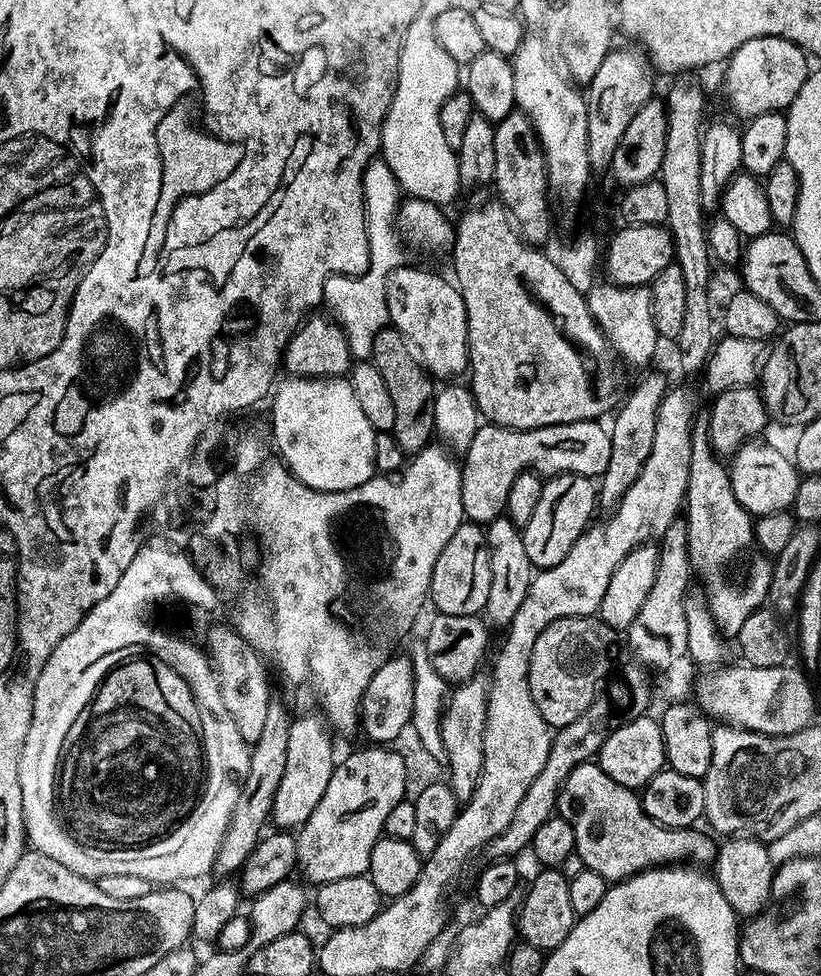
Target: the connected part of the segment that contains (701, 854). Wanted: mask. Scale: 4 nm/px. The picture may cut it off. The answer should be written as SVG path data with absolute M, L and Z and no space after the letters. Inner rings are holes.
M596 762L580 764L574 770L570 770L570 778L566 778L566 782L560 787L560 797L556 807L558 815L566 818L570 826L574 826L575 851L582 858L584 867L594 870L594 874L602 874L602 878L610 882L627 880L639 872L647 872L649 868L680 866L685 862L691 862L696 866L708 866L716 859L718 844L717 841L711 840L713 837L707 831L699 832L701 829L696 826L667 828L654 822L654 818L646 814L643 799L633 789L614 782L614 778L610 778L610 774L602 771Z

